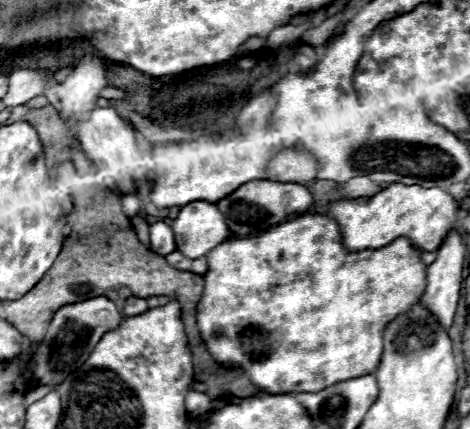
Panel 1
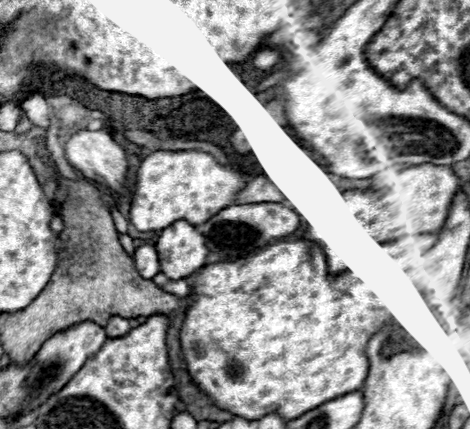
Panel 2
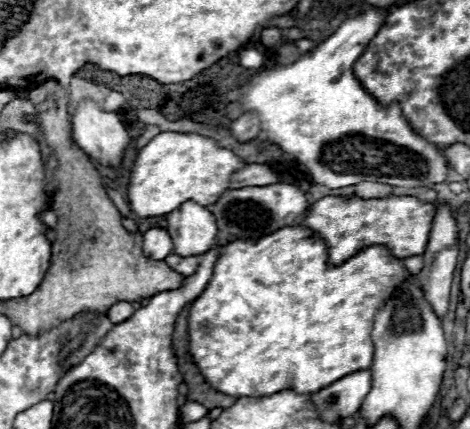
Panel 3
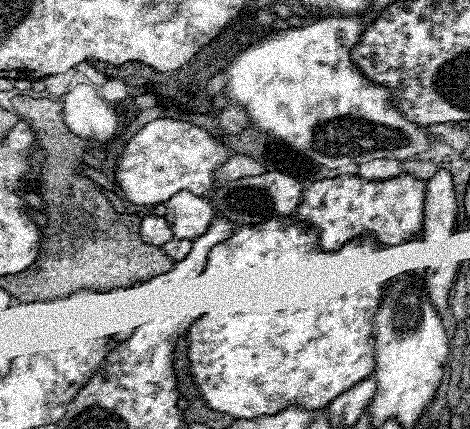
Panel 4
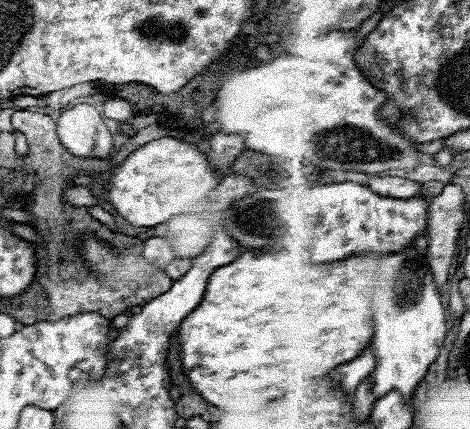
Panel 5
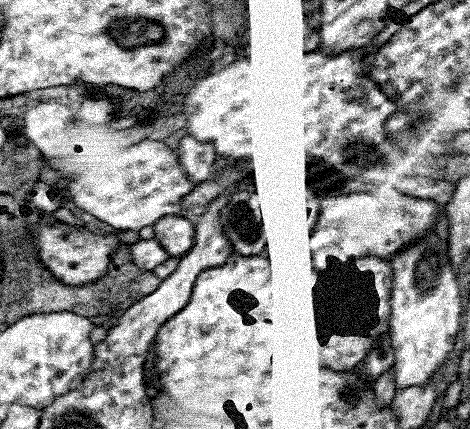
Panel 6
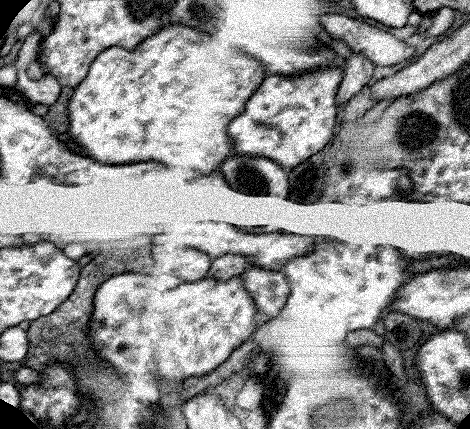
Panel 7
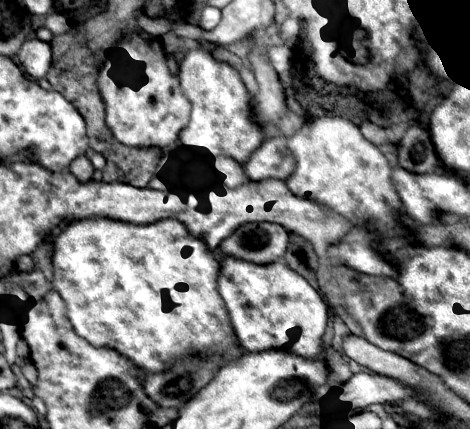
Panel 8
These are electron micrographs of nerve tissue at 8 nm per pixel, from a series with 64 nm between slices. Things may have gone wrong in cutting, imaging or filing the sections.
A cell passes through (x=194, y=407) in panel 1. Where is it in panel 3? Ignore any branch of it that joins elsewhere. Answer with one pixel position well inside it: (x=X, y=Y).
(x=192, y=412)

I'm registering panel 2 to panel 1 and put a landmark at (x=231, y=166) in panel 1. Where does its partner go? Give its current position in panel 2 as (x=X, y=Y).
(x=217, y=189)

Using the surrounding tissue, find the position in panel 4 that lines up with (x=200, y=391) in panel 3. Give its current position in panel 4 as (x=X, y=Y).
(x=203, y=407)

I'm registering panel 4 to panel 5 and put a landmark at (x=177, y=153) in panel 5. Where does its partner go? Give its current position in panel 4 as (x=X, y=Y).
(x=175, y=133)

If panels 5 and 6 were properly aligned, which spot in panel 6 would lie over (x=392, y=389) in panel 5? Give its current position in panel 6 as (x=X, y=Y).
(x=409, y=388)

